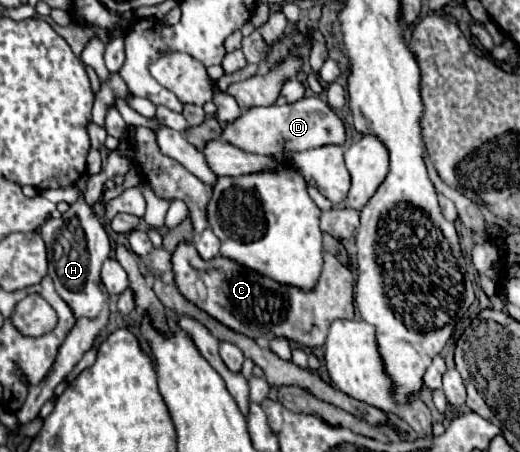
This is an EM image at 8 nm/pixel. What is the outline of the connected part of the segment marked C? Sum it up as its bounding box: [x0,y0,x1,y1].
[171,240,353,348]

